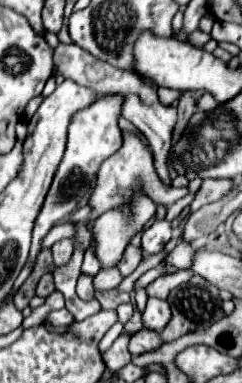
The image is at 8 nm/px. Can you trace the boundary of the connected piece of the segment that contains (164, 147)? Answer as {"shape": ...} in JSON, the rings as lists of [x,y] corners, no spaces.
{"shape":[[[60,44],[54,50],[54,66],[58,68],[58,72],[64,78],[70,78],[86,88],[92,88],[98,92],[98,96],[102,94],[122,94],[124,96],[124,106],[122,106],[122,116],[126,120],[130,120],[150,142],[150,152],[154,156],[154,168],[158,178],[170,186],[170,174],[168,174],[168,156],[170,156],[170,146],[172,146],[172,130],[176,124],[176,108],[174,106],[164,106],[156,94],[156,90],[146,84],[138,74],[132,74],[128,70],[110,66],[98,58],[94,58],[92,54],[86,54],[80,46],[76,44]]]}

